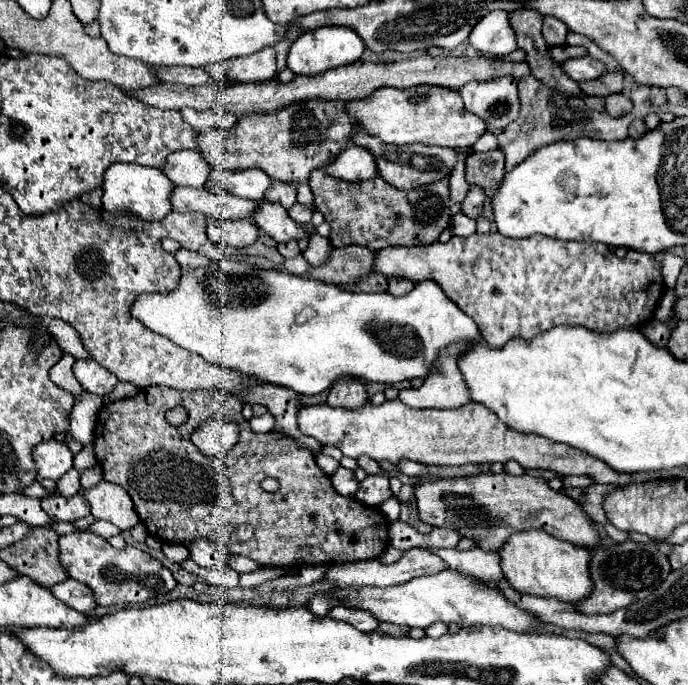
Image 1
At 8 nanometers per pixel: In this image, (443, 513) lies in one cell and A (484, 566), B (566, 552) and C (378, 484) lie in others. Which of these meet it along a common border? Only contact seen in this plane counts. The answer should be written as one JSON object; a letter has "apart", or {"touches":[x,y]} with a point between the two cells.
{"A":{"touches":[485,551]},"B":{"touches":[547,532]},"C":"apart"}

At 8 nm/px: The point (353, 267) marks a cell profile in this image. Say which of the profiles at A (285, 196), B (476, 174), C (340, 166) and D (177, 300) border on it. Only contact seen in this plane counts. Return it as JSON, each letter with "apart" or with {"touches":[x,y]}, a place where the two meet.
{"A":"apart","B":"apart","C":"apart","D":{"touches":[323,281]}}

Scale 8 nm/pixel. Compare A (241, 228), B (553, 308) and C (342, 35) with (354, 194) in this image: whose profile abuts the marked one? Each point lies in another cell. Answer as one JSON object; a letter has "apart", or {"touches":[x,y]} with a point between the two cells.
{"A":"apart","B":{"touches":[406,246]},"C":"apart"}

